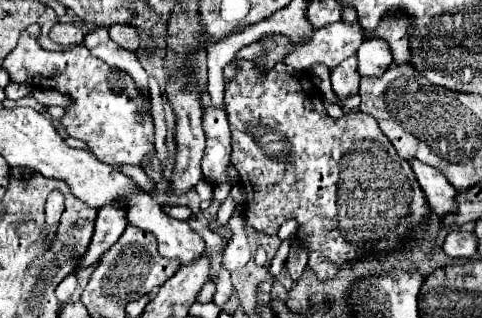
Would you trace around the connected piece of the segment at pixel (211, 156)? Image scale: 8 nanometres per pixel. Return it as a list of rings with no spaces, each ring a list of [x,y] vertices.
[[[209,107],[203,115],[203,129],[207,147],[203,155],[203,175],[211,185],[219,185],[227,179],[227,167],[231,157],[231,135],[225,111]]]

